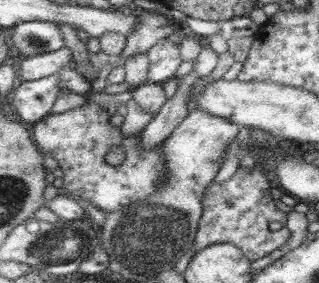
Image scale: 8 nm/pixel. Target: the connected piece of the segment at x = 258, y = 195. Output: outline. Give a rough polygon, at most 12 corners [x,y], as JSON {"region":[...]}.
{"region":[[257,166],[208,183],[192,254],[214,242],[253,261],[287,213]]}

